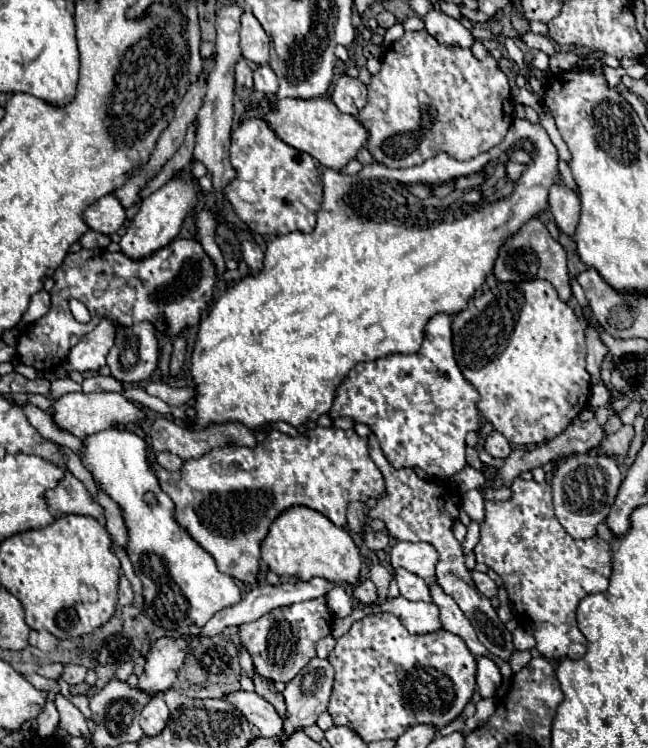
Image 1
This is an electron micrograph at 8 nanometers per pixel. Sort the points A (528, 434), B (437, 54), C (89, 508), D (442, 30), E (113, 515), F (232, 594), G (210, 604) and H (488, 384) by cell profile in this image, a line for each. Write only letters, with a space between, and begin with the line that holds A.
A H
B
C
D
E
F G

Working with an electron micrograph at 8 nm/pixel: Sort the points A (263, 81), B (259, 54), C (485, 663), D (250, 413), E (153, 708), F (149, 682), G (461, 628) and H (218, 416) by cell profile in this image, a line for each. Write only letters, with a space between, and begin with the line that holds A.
A
B
C
D H
E
F
G

